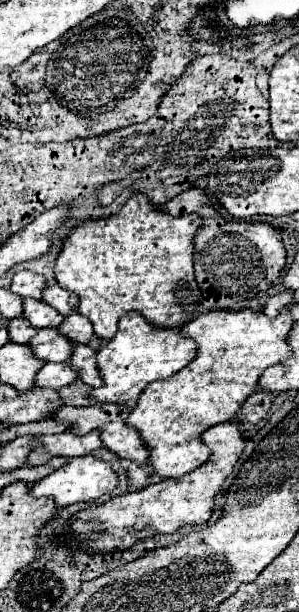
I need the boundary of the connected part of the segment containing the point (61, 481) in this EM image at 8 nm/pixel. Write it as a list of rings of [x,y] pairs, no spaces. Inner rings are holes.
[[[80,456],[80,458],[72,458],[68,464],[60,466],[56,472],[48,474],[46,478],[30,484],[28,494],[34,496],[34,498],[40,498],[40,496],[54,498],[56,506],[64,508],[64,506],[70,506],[70,504],[76,504],[76,502],[92,502],[92,500],[112,492],[116,488],[116,484],[118,484],[118,476],[110,468],[108,462],[98,460],[94,456]]]

